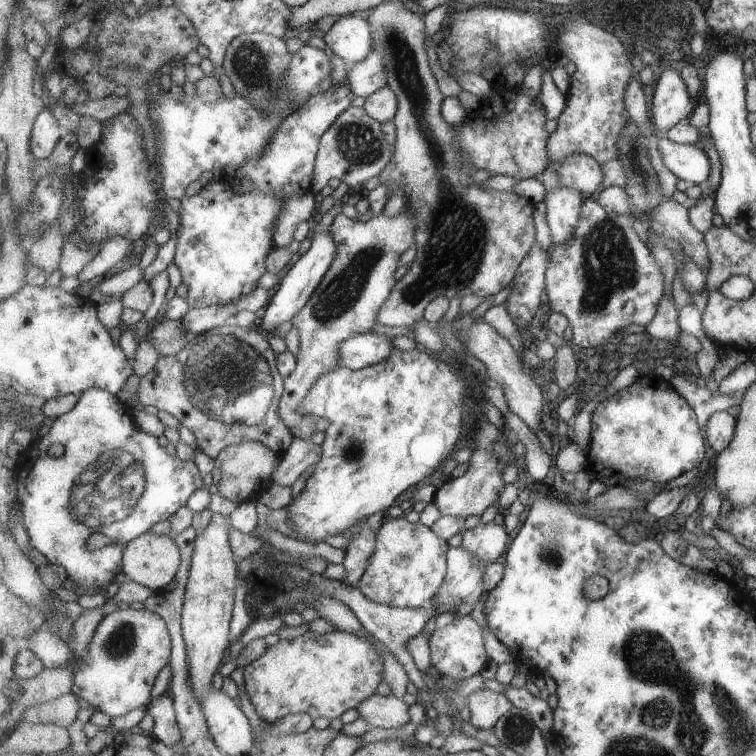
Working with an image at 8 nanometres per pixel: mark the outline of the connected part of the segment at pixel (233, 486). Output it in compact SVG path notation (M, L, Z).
M247 441L228 446L214 459L215 465L222 474L218 485L220 496L241 504L248 500L257 500L261 493L273 483L272 474L281 461L281 456L259 441Z

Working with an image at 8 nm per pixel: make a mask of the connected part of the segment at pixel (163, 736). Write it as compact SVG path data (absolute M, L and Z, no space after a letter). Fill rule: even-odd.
M173 696L155 697L148 704L147 716L156 723L153 736L161 740L165 746L170 747L180 741L182 734L178 725Z

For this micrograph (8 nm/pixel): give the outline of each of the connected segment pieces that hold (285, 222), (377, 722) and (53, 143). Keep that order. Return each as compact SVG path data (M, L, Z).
M313 192L291 197L284 202L278 216L276 236L273 238L277 247L289 246L293 242L297 227L313 217L318 204Z
M375 693L355 710L370 726L397 728L397 726L411 722L411 714L407 707L402 699L396 698L394 695L386 697Z
M47 108L41 111L36 118L34 129L32 130L31 148L36 159L46 158L58 146L58 142L64 134L63 126L61 126L58 118Z

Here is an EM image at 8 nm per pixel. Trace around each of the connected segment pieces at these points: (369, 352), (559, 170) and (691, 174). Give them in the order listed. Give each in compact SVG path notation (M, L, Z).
M387 334L357 335L340 344L340 366L365 369L386 361L395 350L393 337Z
M584 154L568 156L562 163L550 162L537 179L546 190L570 188L592 198L605 188L602 164Z
M668 137L659 141L659 152L666 168L688 185L704 185L711 176L711 158L701 144L686 145Z

